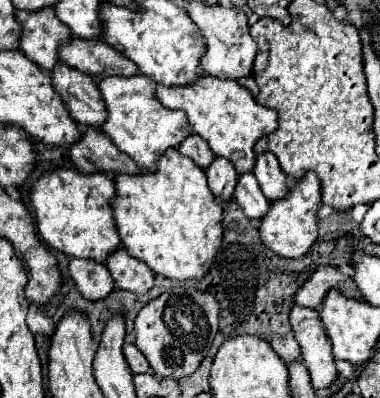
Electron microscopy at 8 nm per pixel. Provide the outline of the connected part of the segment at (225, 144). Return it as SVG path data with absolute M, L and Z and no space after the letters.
M203 75L195 85L185 85L185 87L159 85L157 99L167 109L185 111L193 131L209 143L215 155L229 159L239 175L243 175L243 171L247 173L253 171L255 167L253 147L257 139L261 139L263 135L269 135L277 127L277 113L273 109L257 105L255 97L245 87L239 87L237 81Z

